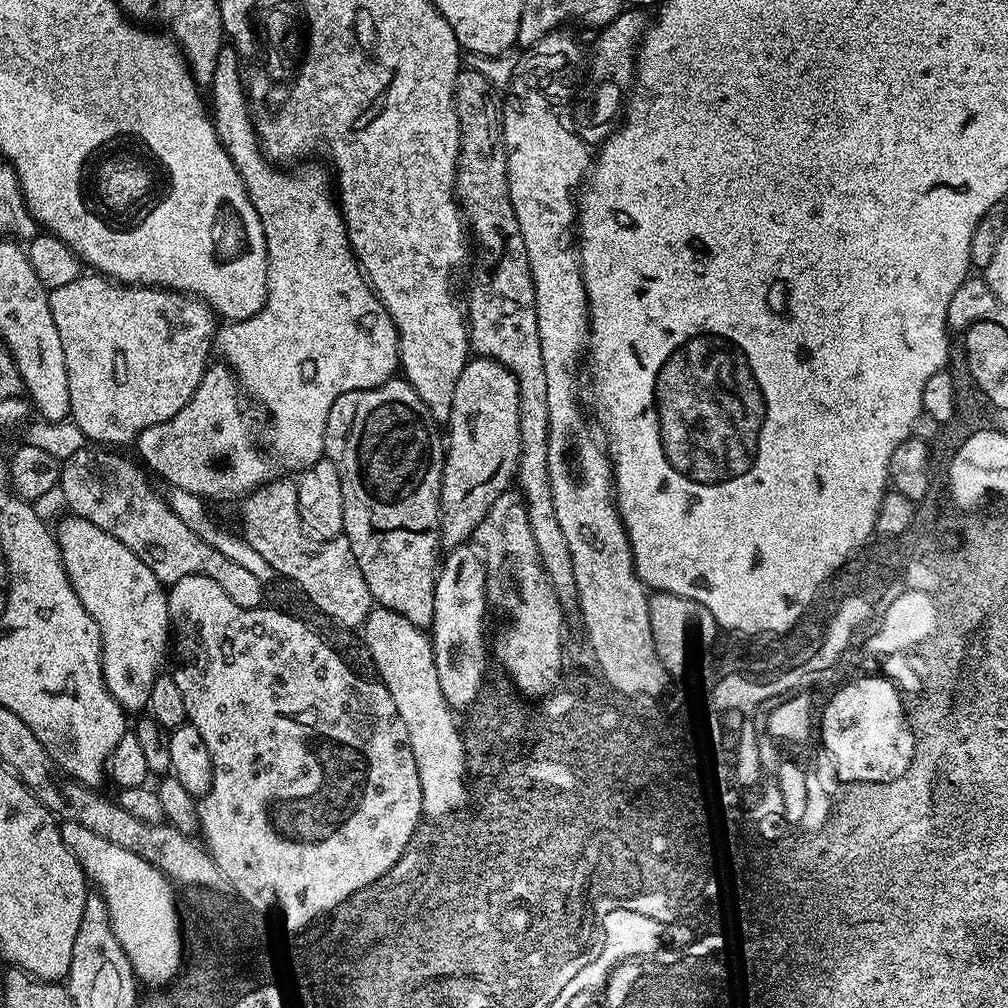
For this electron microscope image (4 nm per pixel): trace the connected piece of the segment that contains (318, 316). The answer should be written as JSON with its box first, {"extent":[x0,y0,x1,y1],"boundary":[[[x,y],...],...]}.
{"extent":[210,46,400,470],"boundary":[[[225,46],[218,54],[210,91],[212,124],[246,186],[254,210],[258,210],[268,251],[268,293],[262,310],[245,320],[221,323],[216,329],[214,348],[224,355],[221,356],[223,363],[232,369],[241,389],[268,407],[272,415],[268,444],[274,460],[276,455],[278,463],[303,470],[325,459],[324,439],[330,406],[350,390],[373,388],[397,375],[400,339],[386,306],[373,292],[352,253],[329,173],[316,164],[308,164],[312,162],[301,163],[301,168],[293,172],[283,172],[285,169],[273,163],[260,148],[235,47]]]}

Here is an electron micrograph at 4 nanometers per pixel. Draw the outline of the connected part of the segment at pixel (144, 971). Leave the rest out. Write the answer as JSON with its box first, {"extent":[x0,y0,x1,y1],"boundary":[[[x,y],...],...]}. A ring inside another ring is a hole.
{"extent":[60,821,185,986],"boundary":[[[63,821],[60,824],[62,842],[66,842],[74,858],[80,863],[80,869],[93,885],[98,887],[98,895],[106,902],[110,914],[110,926],[130,962],[137,981],[150,986],[165,986],[172,983],[182,971],[185,959],[184,941],[180,930],[178,900],[172,891],[174,885],[164,873],[146,858],[114,846],[107,838],[78,826],[78,822]]]}

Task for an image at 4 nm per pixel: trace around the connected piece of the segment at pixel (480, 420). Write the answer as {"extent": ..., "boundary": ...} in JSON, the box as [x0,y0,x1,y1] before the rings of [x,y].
{"extent":[440,358,520,549],"boundary":[[[472,358],[464,365],[462,374],[458,374],[458,382],[454,382],[454,402],[450,402],[450,418],[446,422],[446,451],[444,453],[444,473],[440,483],[440,542],[445,549],[459,548],[465,542],[473,539],[478,522],[486,516],[486,510],[494,506],[494,498],[509,491],[514,480],[516,461],[520,459],[520,391],[516,375],[506,366],[502,366],[496,360],[487,358]]]}

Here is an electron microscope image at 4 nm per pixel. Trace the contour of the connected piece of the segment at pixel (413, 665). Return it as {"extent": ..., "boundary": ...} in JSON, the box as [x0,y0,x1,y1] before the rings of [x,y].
{"extent":[363,606,466,816],"boundary":[[[379,606],[373,607],[372,613],[364,619],[363,632],[364,644],[372,655],[373,666],[376,667],[375,675],[379,683],[386,686],[390,698],[394,698],[398,714],[402,718],[402,726],[406,726],[408,745],[418,766],[424,816],[444,816],[447,812],[458,811],[466,804],[466,776],[444,776],[444,768],[438,764],[436,754],[438,742],[428,738],[420,740],[420,710],[426,710],[424,714],[432,714],[432,710],[438,714],[444,714],[444,710],[454,712],[446,698],[442,698],[442,686],[438,686],[438,670],[434,670],[429,633],[414,626],[414,622],[402,618],[402,614]]]}

